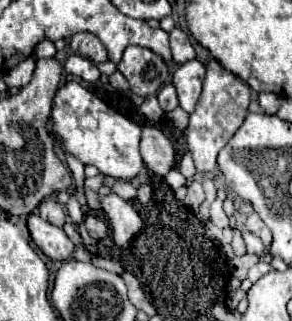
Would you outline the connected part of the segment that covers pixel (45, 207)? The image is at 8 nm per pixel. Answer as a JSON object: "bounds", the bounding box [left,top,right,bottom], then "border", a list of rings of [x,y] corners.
{"bounds":[39,199,65,227],"border":[[[45,199],[45,201],[41,201],[41,205],[39,205],[39,215],[41,215],[45,221],[49,221],[49,223],[53,223],[53,225],[57,225],[57,227],[63,227],[63,223],[65,223],[65,211],[63,211],[61,203],[55,201],[55,199]]]}

